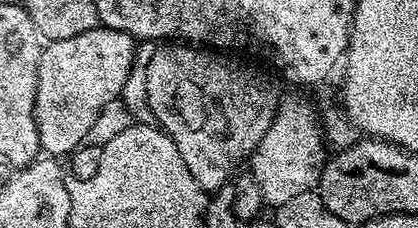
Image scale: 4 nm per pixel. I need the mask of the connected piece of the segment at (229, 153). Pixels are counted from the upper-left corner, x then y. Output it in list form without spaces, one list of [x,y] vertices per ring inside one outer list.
[[[173,42],[156,47],[153,58],[146,65],[149,111],[159,128],[166,131],[177,145],[193,178],[208,192],[226,185],[239,162],[250,157],[268,131],[281,101],[280,83],[274,77],[271,79],[253,67],[230,58],[230,55],[221,52]]]

